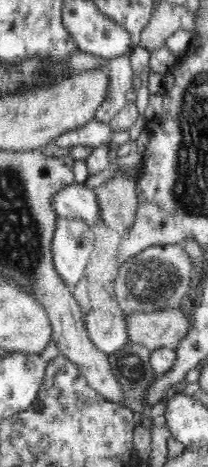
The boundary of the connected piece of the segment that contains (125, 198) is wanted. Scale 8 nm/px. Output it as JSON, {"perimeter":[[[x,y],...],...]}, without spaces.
{"perimeter":[[[116,176],[98,186],[95,194],[105,226],[125,235],[136,215],[136,181],[128,176]]]}

